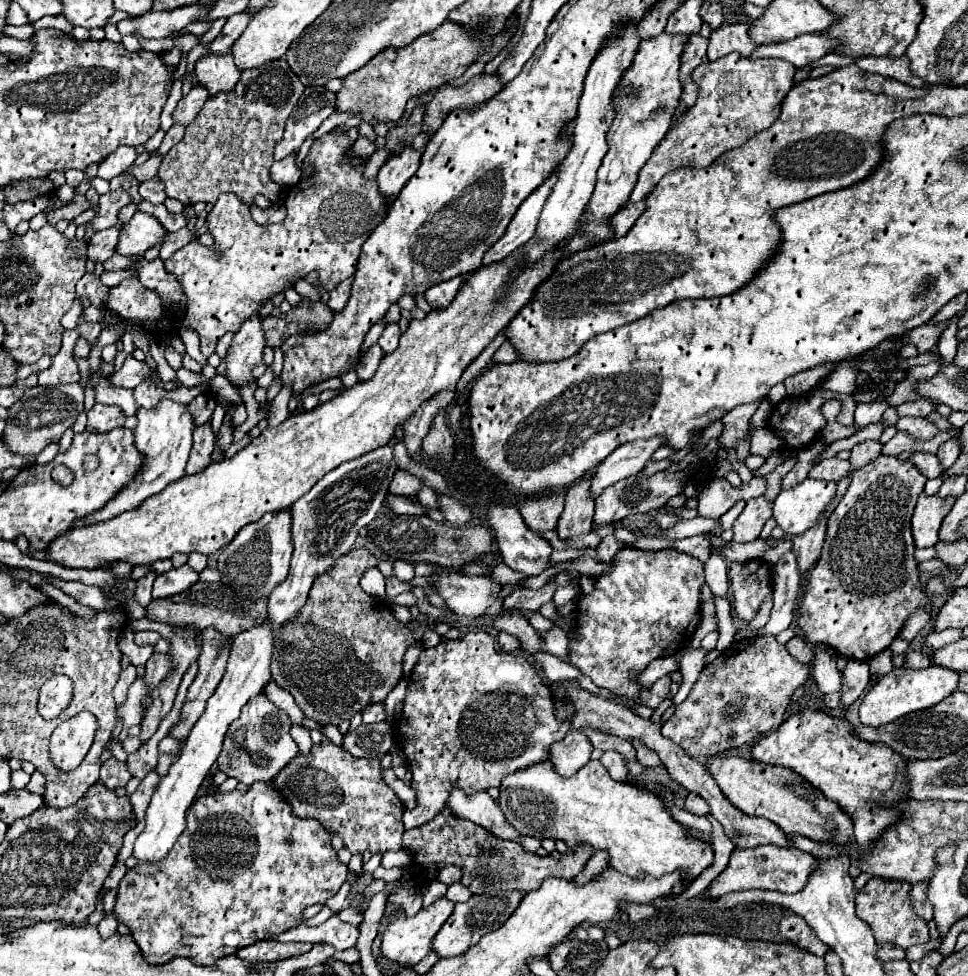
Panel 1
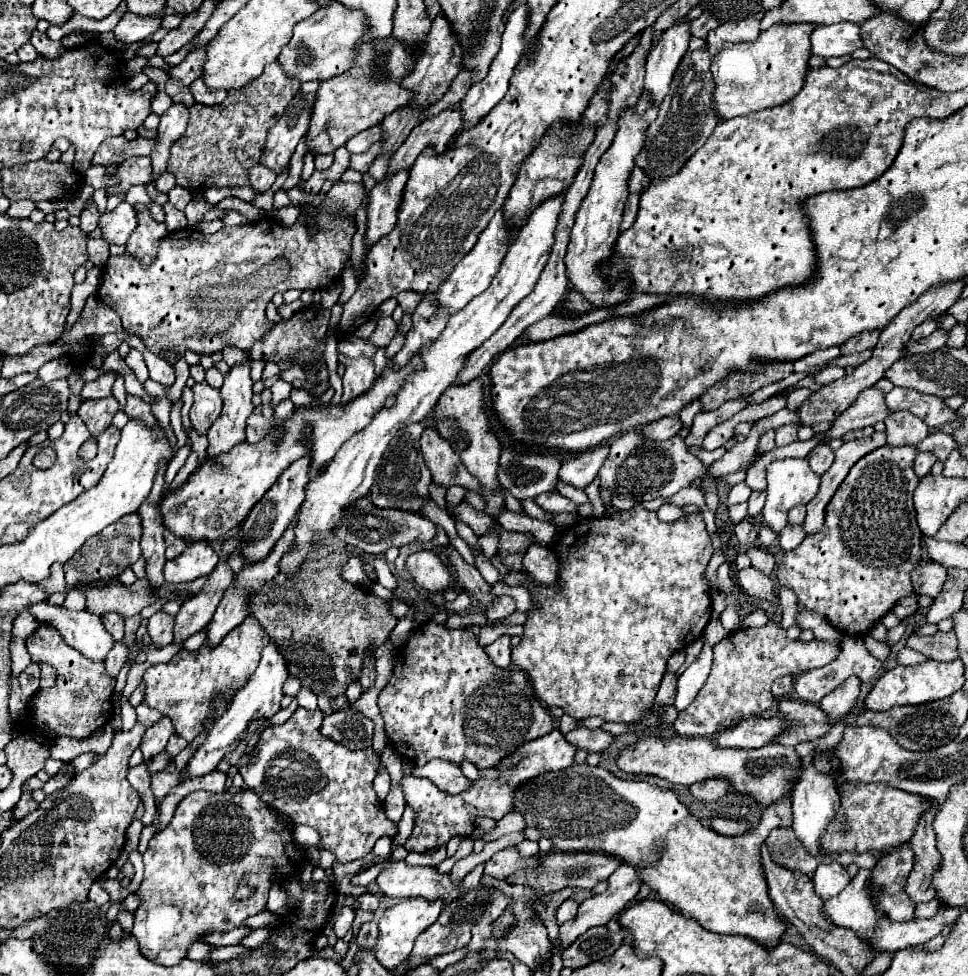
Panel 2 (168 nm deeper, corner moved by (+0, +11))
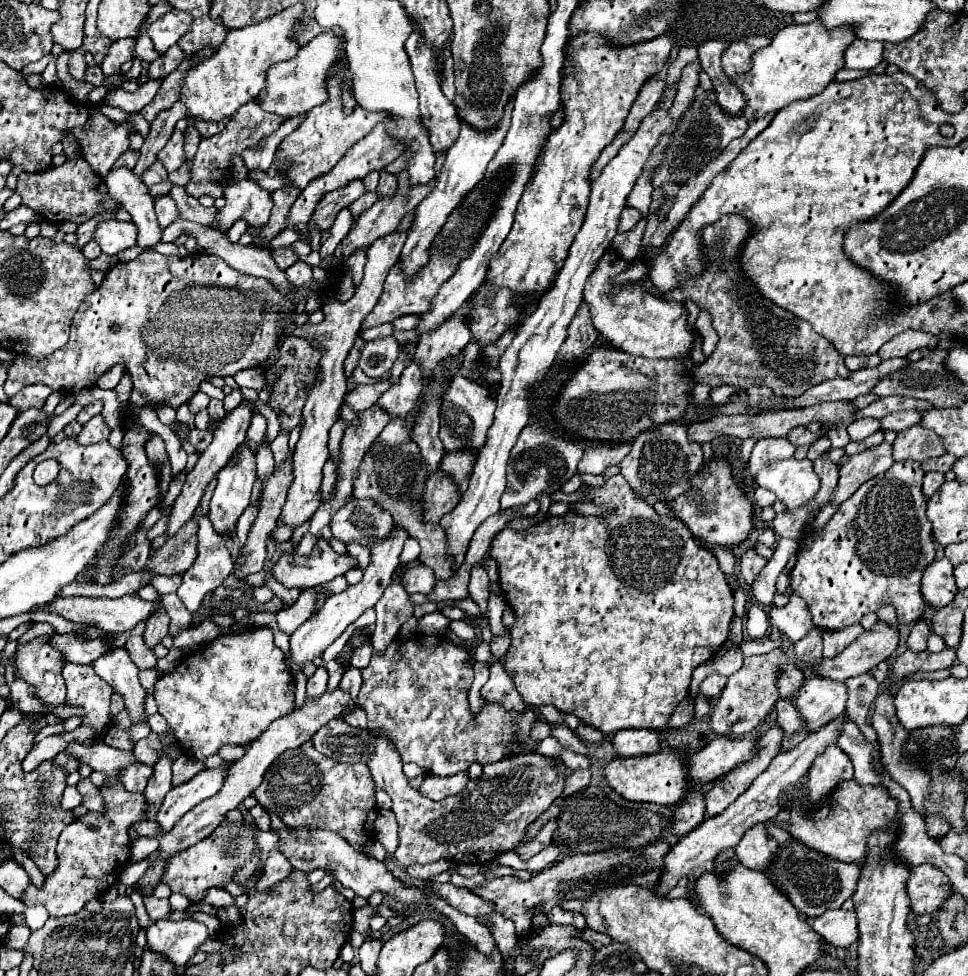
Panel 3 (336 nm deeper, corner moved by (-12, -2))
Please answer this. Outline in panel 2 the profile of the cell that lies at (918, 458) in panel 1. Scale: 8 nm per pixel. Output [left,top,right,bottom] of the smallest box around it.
[914,452,936,478]

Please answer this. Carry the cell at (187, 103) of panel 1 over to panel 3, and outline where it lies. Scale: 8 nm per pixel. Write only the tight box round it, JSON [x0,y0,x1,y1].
[156,131,184,171]

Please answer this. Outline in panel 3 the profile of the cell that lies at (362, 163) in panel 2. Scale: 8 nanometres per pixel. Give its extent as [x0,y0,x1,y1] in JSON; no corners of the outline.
[312,179,364,233]

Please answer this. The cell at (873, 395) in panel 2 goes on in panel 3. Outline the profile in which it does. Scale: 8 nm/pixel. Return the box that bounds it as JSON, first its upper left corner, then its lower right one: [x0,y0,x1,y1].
[882,411,920,431]

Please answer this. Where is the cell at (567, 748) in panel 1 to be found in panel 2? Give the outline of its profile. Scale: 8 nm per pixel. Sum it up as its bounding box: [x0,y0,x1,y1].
[402,730,578,852]

